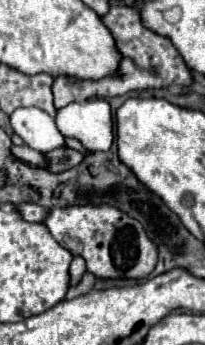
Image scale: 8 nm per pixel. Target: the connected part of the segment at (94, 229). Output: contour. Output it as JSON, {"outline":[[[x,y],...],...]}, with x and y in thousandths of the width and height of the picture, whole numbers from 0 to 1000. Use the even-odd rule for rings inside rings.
{"outline":[[[546,597],[254,603],[205,649],[293,713],[332,719],[361,742],[400,742],[420,754],[420,788],[459,794],[478,812],[702,812],[761,771],[761,713],[712,684],[693,649]]]}

